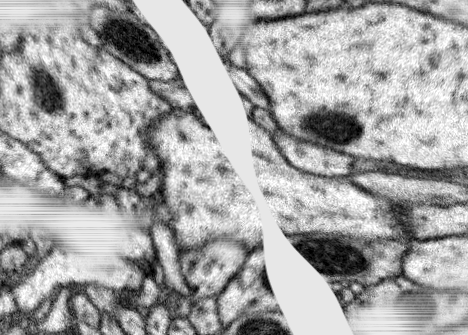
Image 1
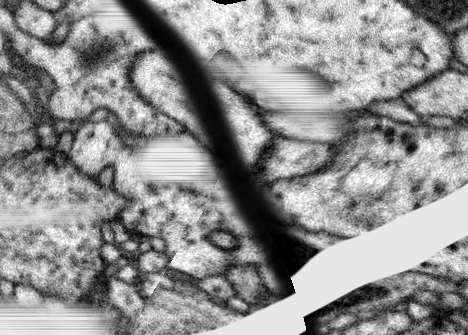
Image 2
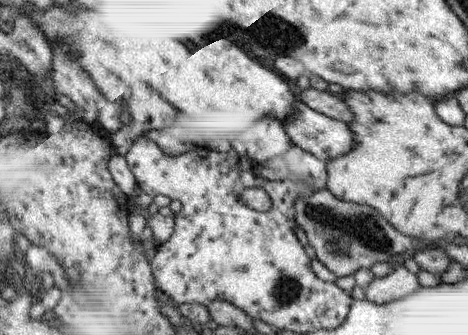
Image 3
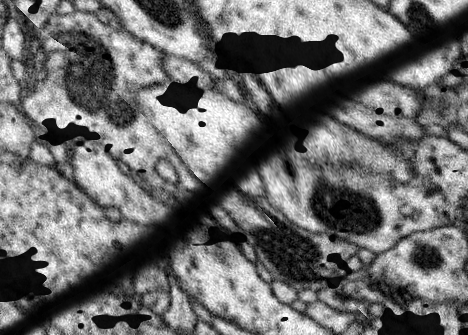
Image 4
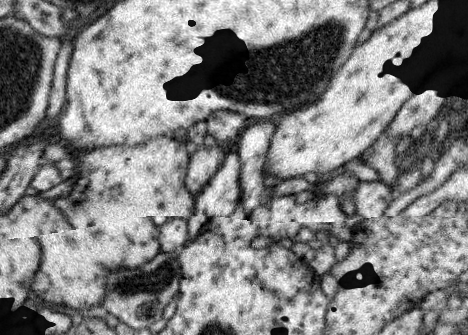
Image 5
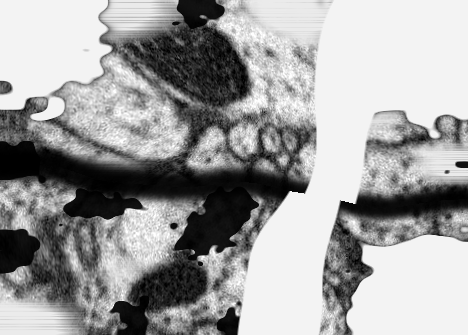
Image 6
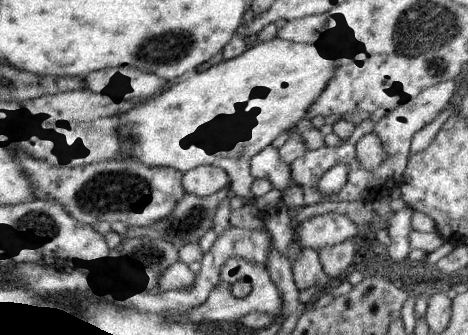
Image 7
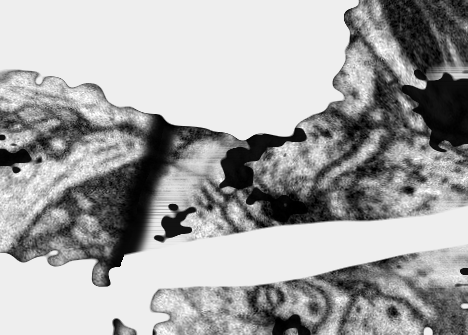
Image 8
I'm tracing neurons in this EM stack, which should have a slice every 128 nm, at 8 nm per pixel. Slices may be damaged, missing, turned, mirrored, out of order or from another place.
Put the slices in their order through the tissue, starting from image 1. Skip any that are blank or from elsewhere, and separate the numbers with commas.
1, 7, 4, 2, 3, 5, 6, 8

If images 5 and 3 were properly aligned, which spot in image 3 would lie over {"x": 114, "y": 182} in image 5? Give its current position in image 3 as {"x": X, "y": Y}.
{"x": 416, "y": 120}

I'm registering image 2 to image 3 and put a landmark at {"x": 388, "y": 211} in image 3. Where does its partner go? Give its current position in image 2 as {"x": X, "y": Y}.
{"x": 329, "y": 226}

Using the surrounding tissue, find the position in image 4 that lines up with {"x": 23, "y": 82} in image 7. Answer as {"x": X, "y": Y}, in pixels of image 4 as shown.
{"x": 452, "y": 110}

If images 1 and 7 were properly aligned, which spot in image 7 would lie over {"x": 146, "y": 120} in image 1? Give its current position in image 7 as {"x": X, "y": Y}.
{"x": 306, "y": 61}

